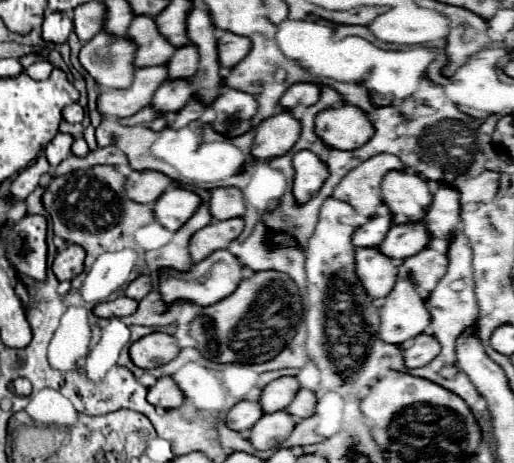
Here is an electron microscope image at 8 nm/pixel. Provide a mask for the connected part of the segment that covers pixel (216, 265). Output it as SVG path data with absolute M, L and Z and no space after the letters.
M215 250L211 256L195 264L189 272L179 274L175 270L163 270L159 278L159 290L165 302L173 302L181 298L181 300L189 300L199 306L209 306L235 292L235 286L239 286L239 282L243 280L241 272L243 272L241 262L229 250Z

